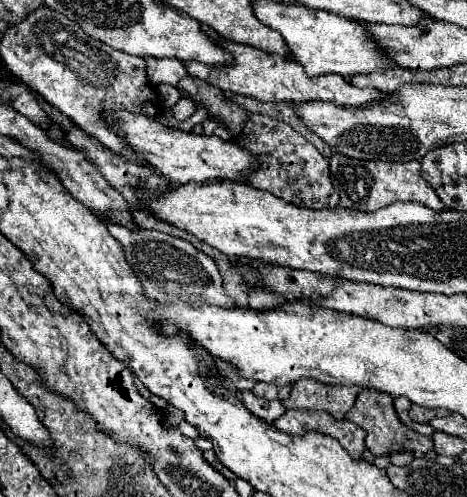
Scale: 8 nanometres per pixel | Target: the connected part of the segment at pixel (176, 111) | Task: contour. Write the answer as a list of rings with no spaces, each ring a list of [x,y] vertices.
[[[179,100],[177,106],[171,110],[171,114],[177,118],[177,120],[187,120],[191,114],[195,112],[195,108],[191,108],[191,104],[187,104],[187,100]]]

